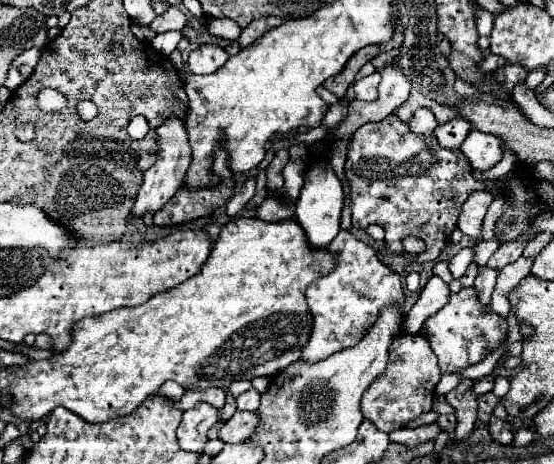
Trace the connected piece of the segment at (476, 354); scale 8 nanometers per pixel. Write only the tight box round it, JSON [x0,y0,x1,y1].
[423,287,509,375]

